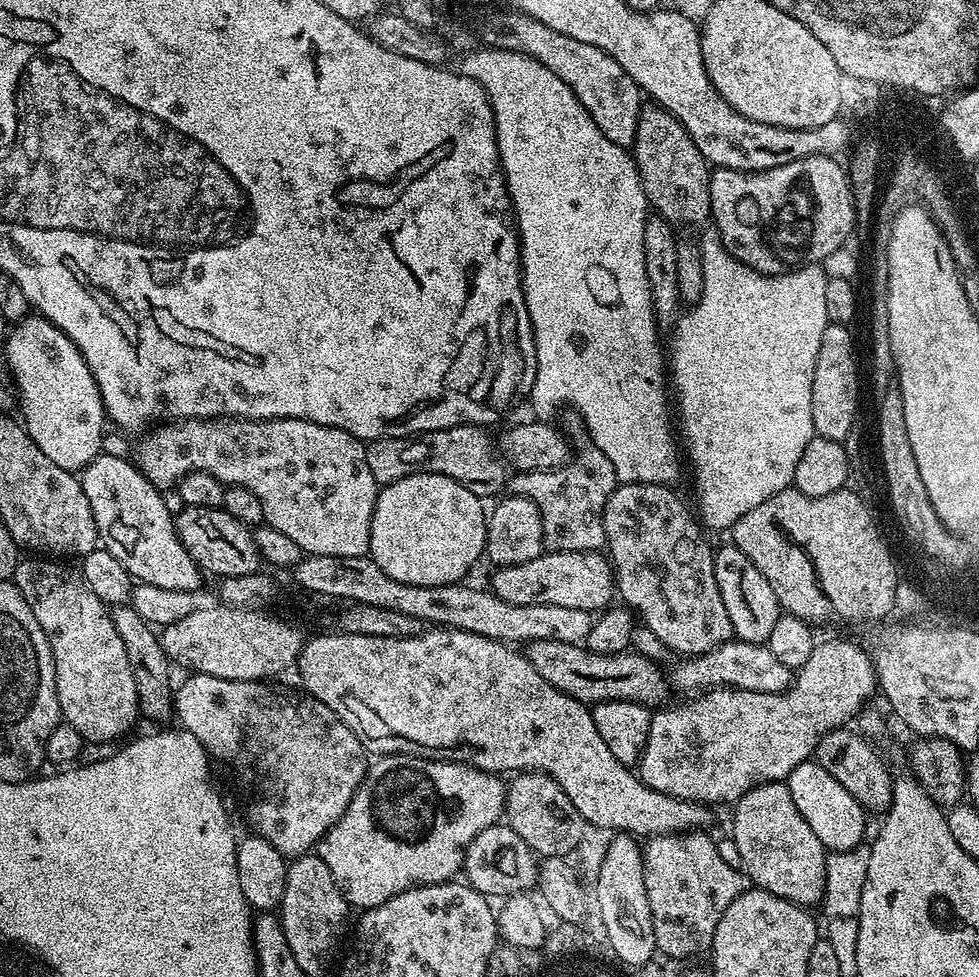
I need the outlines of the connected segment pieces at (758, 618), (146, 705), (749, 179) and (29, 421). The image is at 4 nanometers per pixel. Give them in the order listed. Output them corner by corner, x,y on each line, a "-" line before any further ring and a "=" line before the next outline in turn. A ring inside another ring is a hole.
725,542
721,548
715,549
712,557
714,562
714,578
720,587
722,602
726,605
726,614
730,614
730,626
735,639
745,640
751,644
767,645
771,632
774,630
774,622
782,614
778,598
774,594
771,582
738,550
738,546
731,542
=
115,604
110,610
111,621
123,640
126,656
130,661
131,672
134,674
135,693
138,694
139,713
152,720
164,720
174,710
174,682
170,680
172,664
165,651
162,650
159,635
155,629
145,622
140,614
127,604
=
831,156
798,158
798,162
786,162
786,166
761,172
716,168
709,178
709,186
711,219
716,222
715,231
724,248
741,264
767,276
781,276
807,264
820,264
828,254
853,239
856,219
848,173
845,165
=
39,314
25,316
6,339
2,356
11,372
24,429
54,466
73,474
83,472
95,456
101,455
106,435
102,394
90,366
86,366
86,358
62,329

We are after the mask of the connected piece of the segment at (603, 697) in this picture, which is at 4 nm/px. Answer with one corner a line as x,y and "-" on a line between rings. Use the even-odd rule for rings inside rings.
534,640
527,645
526,655
530,666
550,682
562,694
584,704
595,706
602,702
629,700
645,706
660,706
670,693
670,680
659,663
640,656
631,650
616,651
611,654
605,651
591,651
579,644
554,642
553,640

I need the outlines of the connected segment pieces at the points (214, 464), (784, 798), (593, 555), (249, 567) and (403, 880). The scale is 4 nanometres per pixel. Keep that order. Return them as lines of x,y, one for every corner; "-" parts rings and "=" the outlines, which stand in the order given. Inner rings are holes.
217,418
164,422
145,431
137,440
140,441
136,444
134,463
154,487
172,490
186,474
209,472
225,486
233,484
246,486
246,490
254,490
255,496
262,502
264,524
274,530
282,530
286,538
298,542
301,553
338,558
368,556
370,522
381,485
376,483
374,474
366,462
365,441
346,434
346,430
298,418
281,420
=
787,783
759,784
757,788
751,788
742,799
735,801
732,810
730,838
734,846
738,846
738,854
742,858
742,871
749,881
755,887
766,890
770,894
778,894
778,898
786,898
792,904
819,905
826,890
828,852
822,846
822,842
818,842
818,834
810,830
806,818
798,814
798,806
794,806
794,798
790,798
=
545,550
538,558
530,558
530,562
505,568
497,567
495,571
490,590
498,598
518,606
531,604
567,606
569,610
586,610
589,614
596,614
607,609
617,595
616,574
612,561
600,550
594,552
=
185,506
174,519
178,538
182,546
186,546
186,554
190,554
192,561
200,567
201,573
208,575
209,572
210,575
216,576
215,578
223,578
261,571
262,561
253,529
238,522
238,518
226,514
223,508
=
382,756
364,773
364,781
354,794
350,806
344,811
344,817
320,841
318,854
324,859
326,866
330,866
330,874
334,874
334,882
338,882
338,890
342,890
349,906
356,910
382,906
382,902
402,894
407,888
415,888
422,884
447,884
453,878
459,877
464,866
464,854
469,842
479,832
486,830
491,824
497,823
504,816
505,795
506,784
499,775
483,772
466,764
449,760
427,760
421,756

